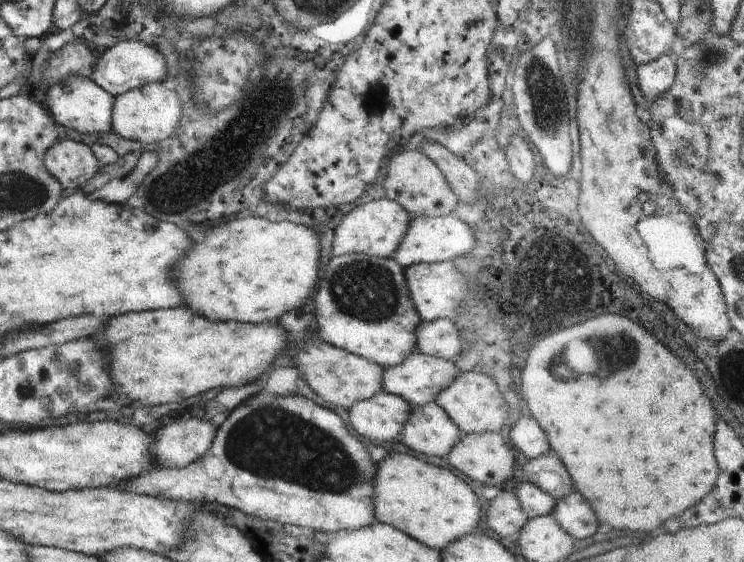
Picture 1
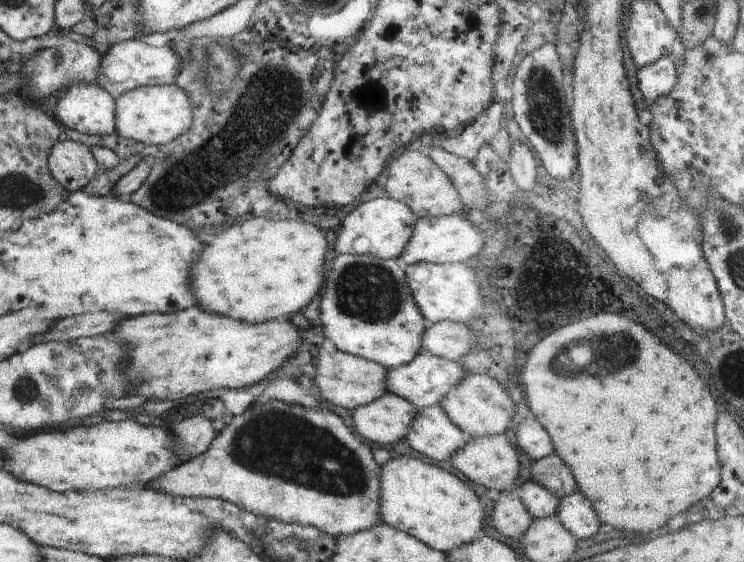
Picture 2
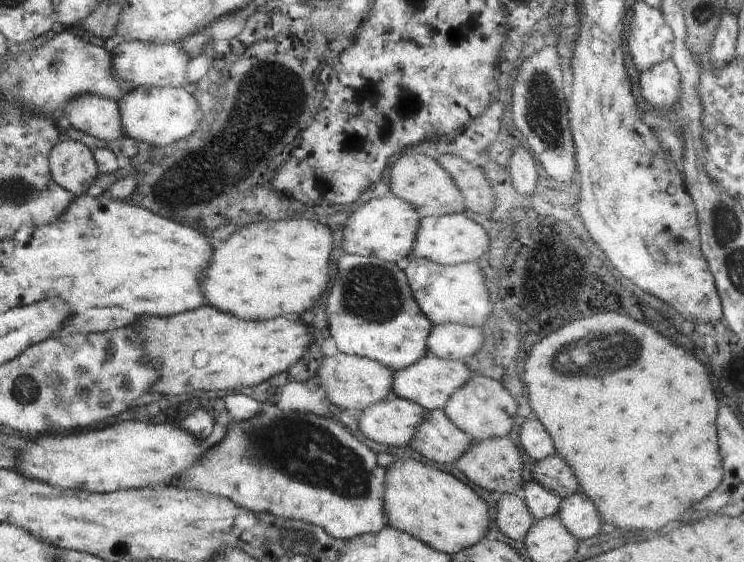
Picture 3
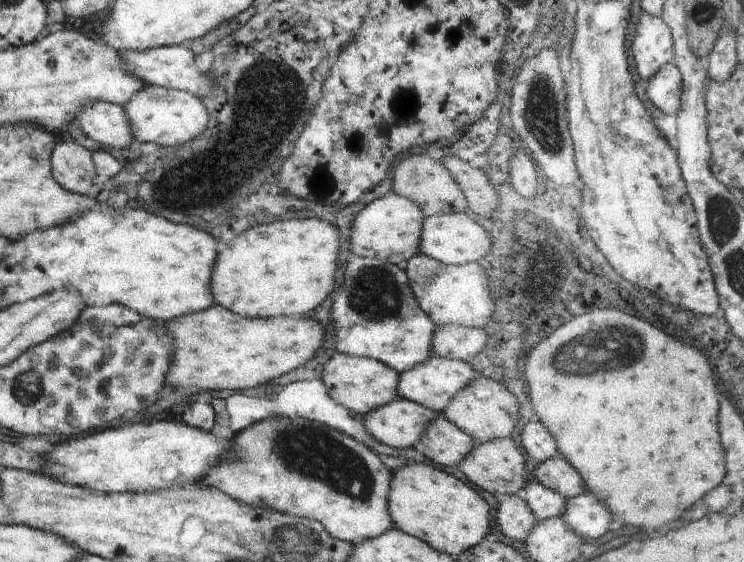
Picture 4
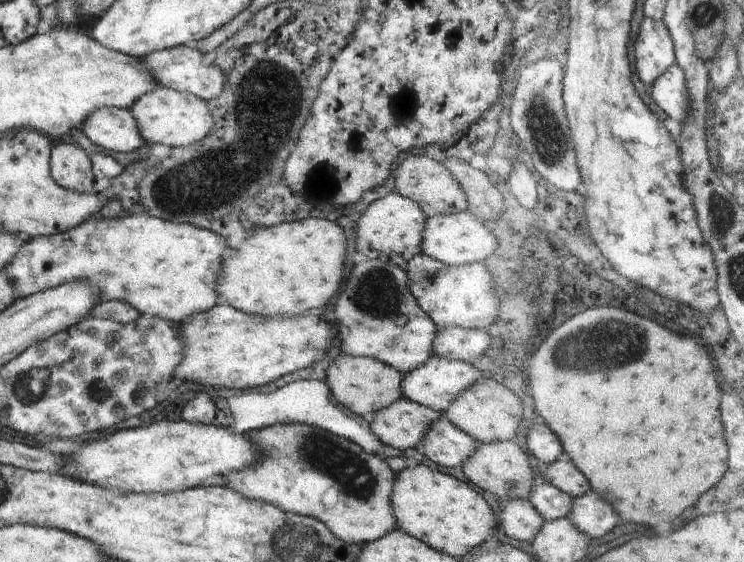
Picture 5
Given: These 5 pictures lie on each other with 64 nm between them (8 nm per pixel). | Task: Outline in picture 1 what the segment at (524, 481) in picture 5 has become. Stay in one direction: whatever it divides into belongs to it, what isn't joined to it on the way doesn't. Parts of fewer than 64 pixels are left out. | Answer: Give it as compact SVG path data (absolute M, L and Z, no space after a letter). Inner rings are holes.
M481 432L464 434L462 438L449 450L444 457L450 466L454 466L458 472L466 474L472 480L478 480L484 485L497 486L513 476L514 453L510 446L504 442L499 432Z

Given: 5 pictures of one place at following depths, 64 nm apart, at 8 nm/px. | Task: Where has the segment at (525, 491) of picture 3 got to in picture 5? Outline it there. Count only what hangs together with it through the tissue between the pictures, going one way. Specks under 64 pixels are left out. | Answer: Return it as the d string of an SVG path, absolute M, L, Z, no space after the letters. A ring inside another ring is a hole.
M541 480L535 482L527 499L545 521L567 517L573 503L569 494Z

